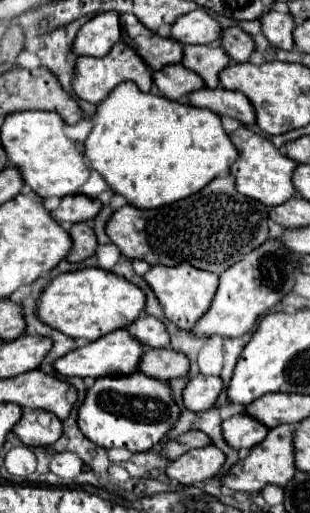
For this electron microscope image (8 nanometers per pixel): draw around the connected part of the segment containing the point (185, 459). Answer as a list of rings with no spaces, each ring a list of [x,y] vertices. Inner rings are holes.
[[[206,445],[184,453],[176,461],[170,461],[166,467],[166,475],[168,479],[176,479],[180,485],[194,485],[198,481],[216,477],[222,465],[224,453],[214,445]]]

